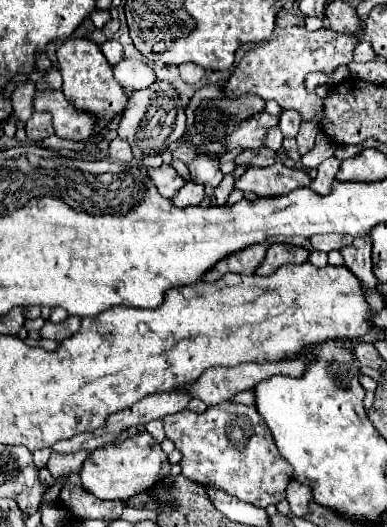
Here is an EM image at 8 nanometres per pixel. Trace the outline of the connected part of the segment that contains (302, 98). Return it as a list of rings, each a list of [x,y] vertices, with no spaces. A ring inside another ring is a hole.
[[[287,26],[279,36],[243,56],[231,78],[223,84],[223,92],[227,98],[257,94],[263,100],[275,100],[283,110],[295,110],[305,122],[315,122],[319,126],[324,116],[323,100],[317,94],[307,92],[305,76],[315,70],[333,72],[337,66],[349,64],[353,60],[353,48],[357,42],[359,38],[349,38],[349,34],[333,34],[329,28],[309,32],[305,26]]]

